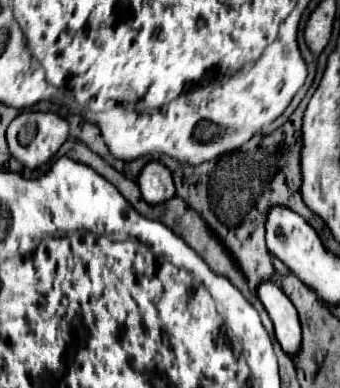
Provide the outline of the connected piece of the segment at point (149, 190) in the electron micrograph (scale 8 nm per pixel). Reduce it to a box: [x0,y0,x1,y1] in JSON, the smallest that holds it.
[137,161,175,205]

